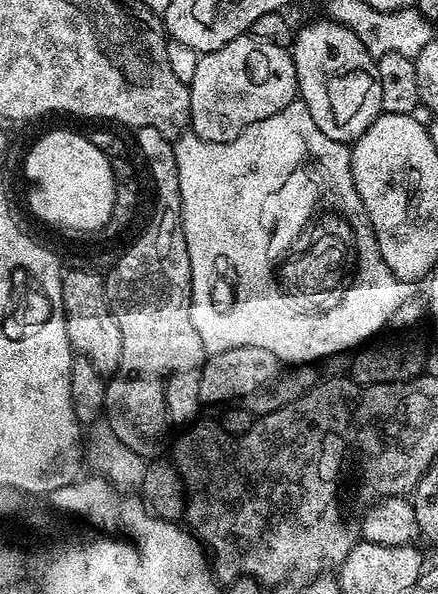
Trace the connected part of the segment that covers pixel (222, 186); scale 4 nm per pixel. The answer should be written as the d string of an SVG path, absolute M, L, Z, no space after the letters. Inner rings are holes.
M296 101L285 105L281 113L273 113L273 117L265 117L265 121L249 125L228 143L206 143L193 133L184 133L174 140L181 189L181 226L191 266L191 320L208 356L238 347L256 347L273 353L273 357L288 365L315 365L318 364L318 359L331 359L334 355L343 355L351 350L354 352L368 341L374 340L380 334L378 331L391 318L394 320L399 314L399 308L408 302L408 284L398 279L379 256L379 246L371 222L365 213L365 205L361 205L361 197L353 181L350 154L329 155L325 148L315 147L315 139L317 140L317 132L313 117L309 117L309 109L302 101ZM291 159L319 159L319 163L329 171L329 175L335 175L335 190L342 200L343 211L346 211L347 218L359 233L359 269L358 276L353 277L354 286L348 291L347 299L343 299L343 303L339 303L339 307L335 307L331 315L323 315L323 319L300 317L293 313L292 304L287 304L288 296L281 288L271 283L266 263L266 247L263 247L263 235L259 235L259 205L267 195L267 187L271 187L267 179L283 179L283 175L287 175L287 167L291 167ZM223 275L227 275L229 280L241 283L246 294L248 291L255 298L261 299L262 310L249 310L247 323L229 323L226 317L230 311L226 308L220 310L215 305L215 283L222 279Z

